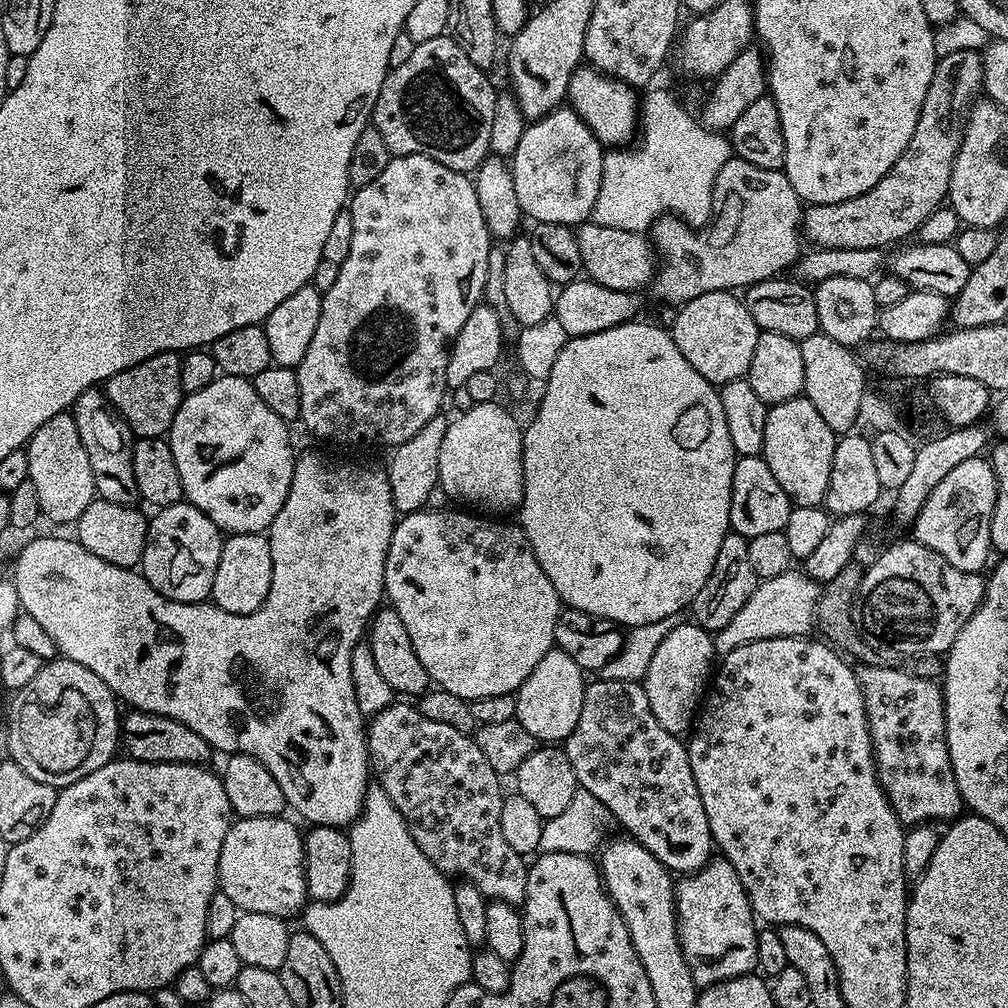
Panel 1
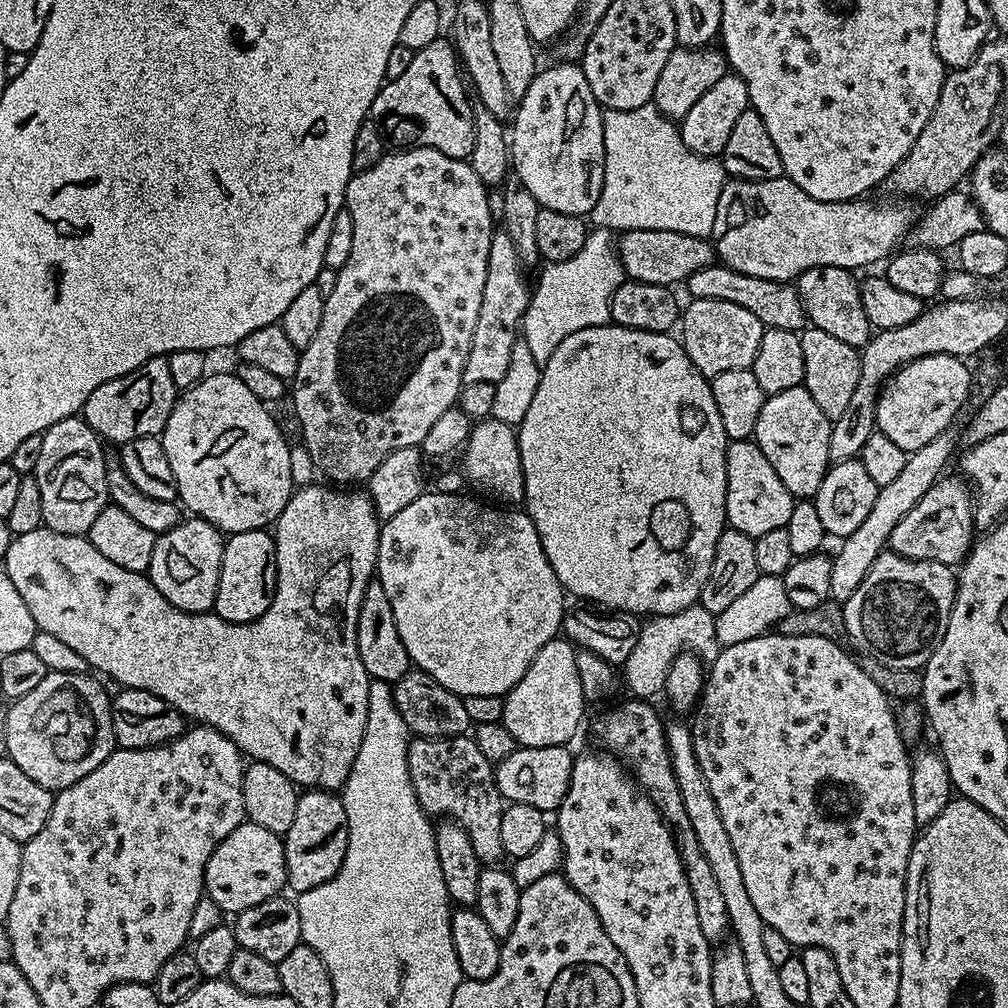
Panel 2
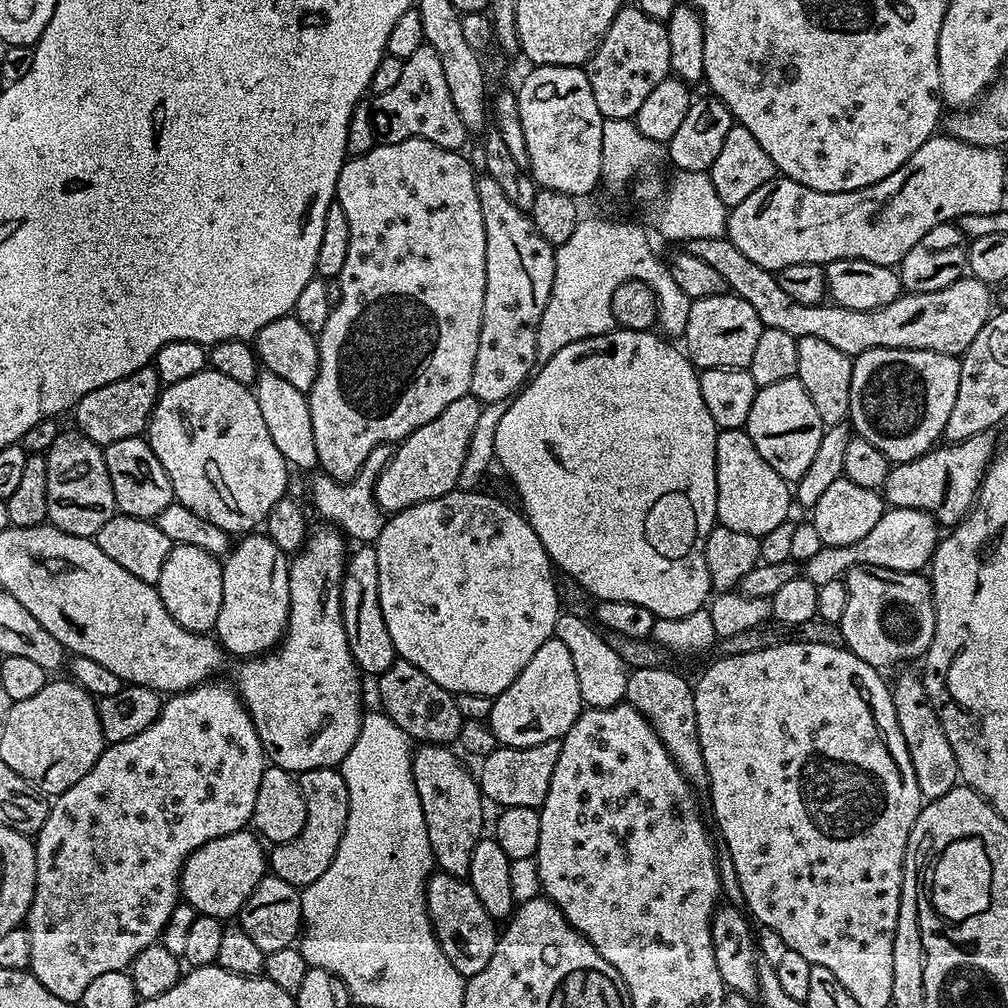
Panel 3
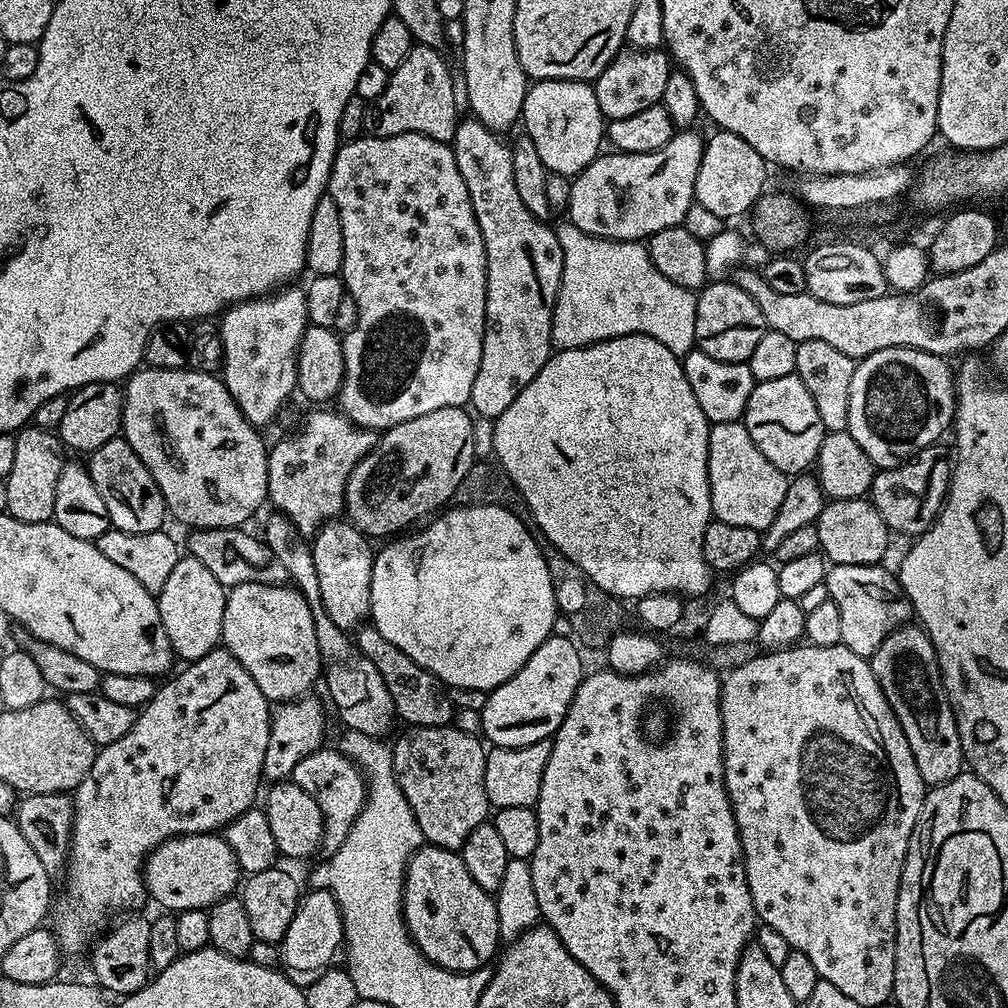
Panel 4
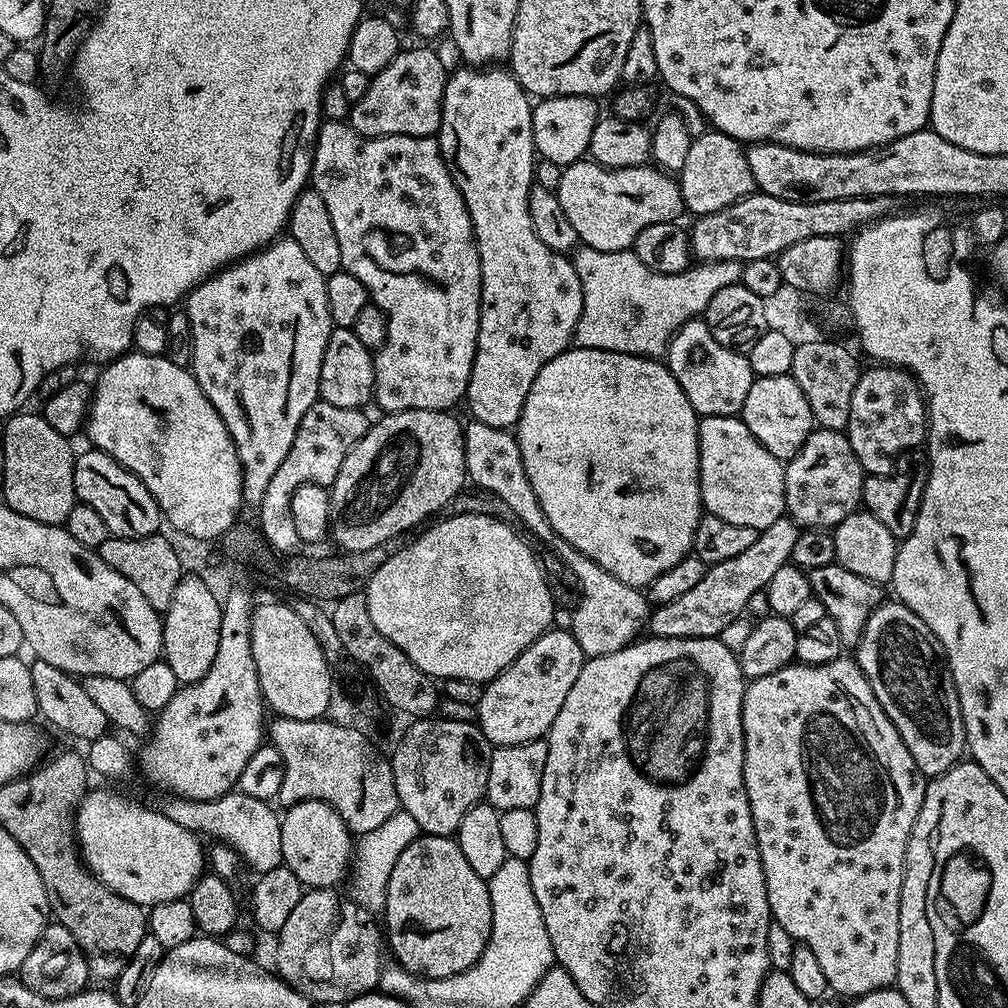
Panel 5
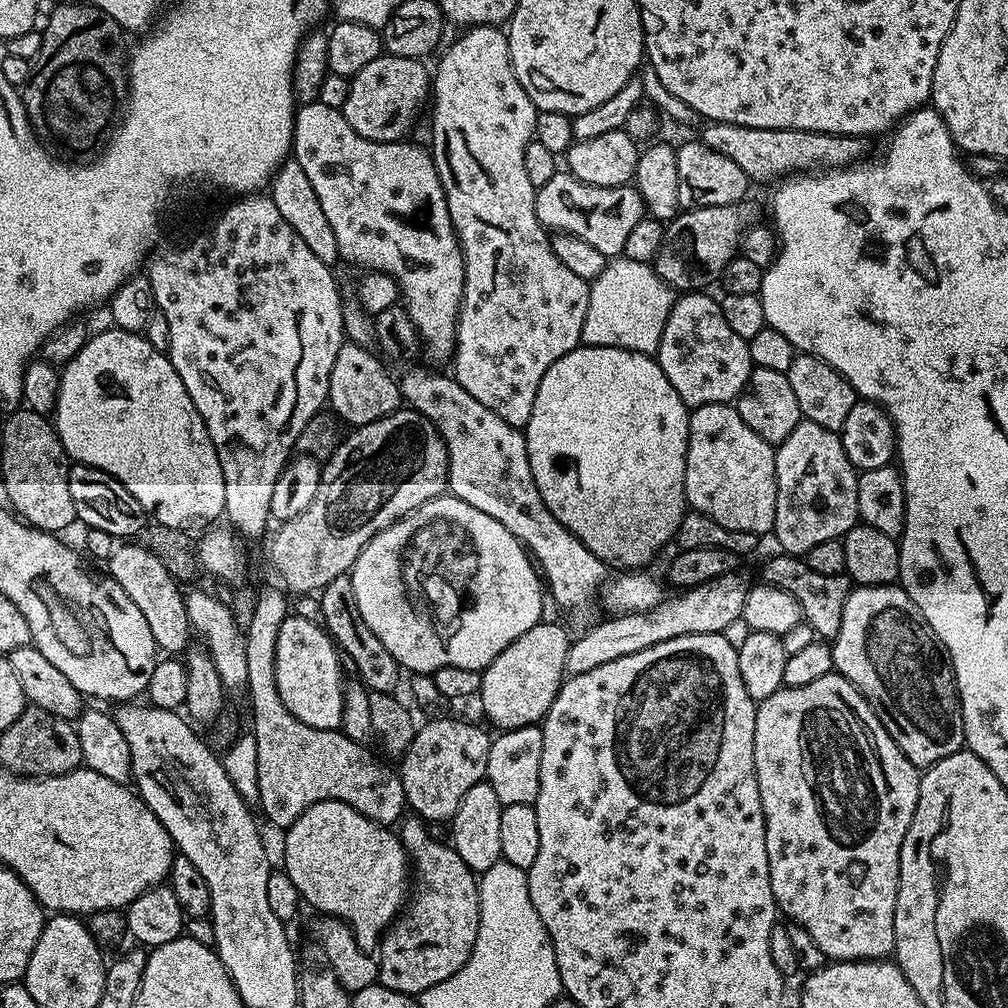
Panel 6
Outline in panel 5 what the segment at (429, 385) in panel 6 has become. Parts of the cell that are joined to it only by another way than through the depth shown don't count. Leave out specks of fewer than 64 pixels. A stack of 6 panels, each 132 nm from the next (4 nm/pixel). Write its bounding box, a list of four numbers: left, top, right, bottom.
[464,420,650,657]

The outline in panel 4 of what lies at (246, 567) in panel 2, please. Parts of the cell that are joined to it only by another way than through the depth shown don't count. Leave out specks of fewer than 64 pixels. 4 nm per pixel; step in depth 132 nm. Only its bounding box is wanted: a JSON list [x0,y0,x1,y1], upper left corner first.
[220,582,322,702]

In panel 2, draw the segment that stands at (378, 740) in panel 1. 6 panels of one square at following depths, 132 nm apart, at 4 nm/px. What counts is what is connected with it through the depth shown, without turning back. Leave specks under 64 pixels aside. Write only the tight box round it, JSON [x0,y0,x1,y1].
[408,735,506,866]

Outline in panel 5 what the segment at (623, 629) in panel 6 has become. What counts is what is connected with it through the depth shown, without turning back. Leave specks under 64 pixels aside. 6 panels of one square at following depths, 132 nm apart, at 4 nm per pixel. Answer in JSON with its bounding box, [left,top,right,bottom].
[647,515,800,640]

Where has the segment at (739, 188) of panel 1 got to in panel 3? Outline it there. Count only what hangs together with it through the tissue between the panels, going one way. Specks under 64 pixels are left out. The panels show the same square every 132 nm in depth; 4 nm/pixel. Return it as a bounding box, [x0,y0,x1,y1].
[726,134,1005,274]

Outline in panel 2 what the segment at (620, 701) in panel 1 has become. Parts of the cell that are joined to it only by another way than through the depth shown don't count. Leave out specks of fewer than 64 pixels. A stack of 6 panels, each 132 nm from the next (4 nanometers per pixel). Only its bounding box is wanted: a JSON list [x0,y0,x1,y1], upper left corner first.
[596,698,730,946]

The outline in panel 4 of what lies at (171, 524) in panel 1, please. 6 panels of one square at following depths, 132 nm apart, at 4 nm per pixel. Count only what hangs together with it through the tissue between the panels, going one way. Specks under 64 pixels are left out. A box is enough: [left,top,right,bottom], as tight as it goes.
[156,555,228,662]

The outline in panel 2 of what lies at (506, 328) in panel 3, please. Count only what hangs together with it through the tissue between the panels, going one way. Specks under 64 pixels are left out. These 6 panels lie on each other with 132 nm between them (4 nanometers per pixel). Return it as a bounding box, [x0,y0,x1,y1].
[464,230,530,385]

